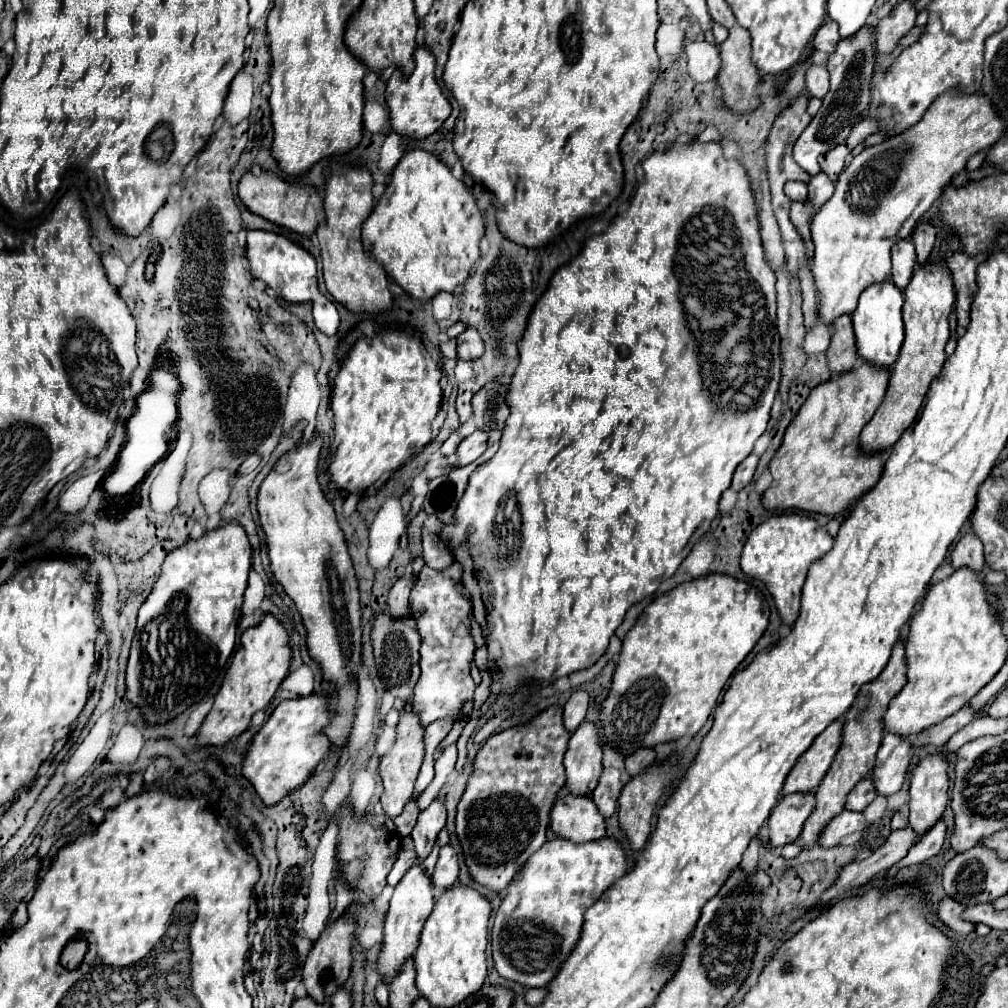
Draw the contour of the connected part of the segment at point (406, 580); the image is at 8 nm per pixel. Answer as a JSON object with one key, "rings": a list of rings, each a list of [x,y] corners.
{"rings":[[[403,575],[393,585],[393,589],[389,593],[389,599],[387,599],[387,611],[393,617],[409,619],[409,591],[413,589],[415,581],[417,581],[417,575]]]}

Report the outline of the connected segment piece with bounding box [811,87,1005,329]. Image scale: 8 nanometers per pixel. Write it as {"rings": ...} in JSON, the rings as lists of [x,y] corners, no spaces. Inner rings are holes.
{"rings":[[[949,89],[941,97],[937,97],[927,113],[921,117],[919,123],[913,127],[905,129],[899,135],[889,137],[889,145],[897,145],[899,149],[905,151],[905,155],[897,161],[897,177],[893,181],[893,187],[889,193],[879,201],[879,205],[873,211],[863,213],[861,209],[857,211],[847,199],[847,191],[841,185],[841,179],[837,181],[837,189],[833,197],[813,215],[811,219],[811,241],[815,245],[815,255],[811,263],[811,273],[815,281],[815,291],[817,291],[817,315],[821,321],[833,329],[833,321],[843,315],[843,313],[853,313],[857,307],[857,299],[865,287],[869,287],[875,281],[885,281],[891,273],[891,247],[907,239],[921,219],[921,215],[941,197],[943,189],[951,185],[951,179],[965,169],[967,161],[971,155],[985,151],[987,147],[993,147],[999,137],[1005,135],[1005,121],[1001,123],[1001,117],[997,117],[997,111],[993,109],[993,103],[989,97],[983,93],[963,93],[959,89]]]}

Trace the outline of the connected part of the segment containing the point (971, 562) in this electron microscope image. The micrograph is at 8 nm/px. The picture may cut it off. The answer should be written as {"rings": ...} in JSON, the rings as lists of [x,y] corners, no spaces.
{"rings":[[[965,533],[959,543],[955,545],[951,553],[951,563],[955,569],[959,567],[971,567],[975,573],[983,571],[985,559],[983,559],[983,543],[975,533]]]}

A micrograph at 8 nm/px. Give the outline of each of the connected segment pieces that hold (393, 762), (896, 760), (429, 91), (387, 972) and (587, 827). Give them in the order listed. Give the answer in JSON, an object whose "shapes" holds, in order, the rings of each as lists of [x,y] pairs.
{"shapes":[[[[413,711],[403,713],[399,719],[399,725],[397,725],[397,743],[381,759],[381,765],[379,765],[379,775],[381,775],[383,787],[385,787],[385,791],[381,795],[381,807],[391,819],[397,817],[403,811],[405,803],[411,799],[415,779],[417,779],[419,767],[423,763],[423,755],[425,755],[425,727],[421,725],[419,717]]],[[[885,731],[873,769],[873,783],[879,795],[893,795],[901,789],[911,763],[911,749],[913,745],[905,737]]],[[[427,47],[415,49],[415,69],[409,77],[403,77],[401,69],[393,71],[393,75],[387,81],[385,99],[391,115],[391,127],[399,135],[407,135],[413,139],[423,139],[435,133],[451,115],[451,105],[435,81],[435,55]]],[[[421,863],[411,865],[411,869],[405,873],[405,877],[397,883],[391,903],[389,903],[389,911],[387,911],[387,919],[385,919],[385,935],[383,935],[383,951],[379,955],[379,973],[383,979],[393,979],[395,973],[399,971],[399,967],[405,963],[407,957],[411,957],[417,949],[419,943],[419,933],[425,925],[425,919],[429,917],[429,913],[433,911],[433,881],[431,877],[425,873]]],[[[567,793],[553,803],[551,829],[557,837],[585,843],[605,835],[605,819],[587,795]]]]}

